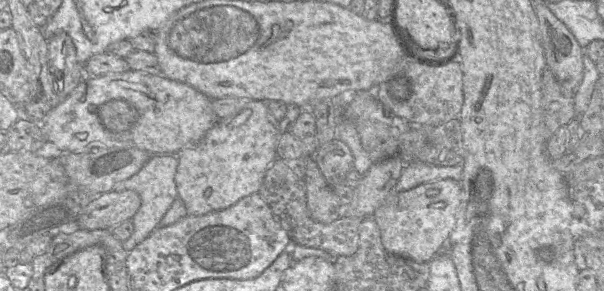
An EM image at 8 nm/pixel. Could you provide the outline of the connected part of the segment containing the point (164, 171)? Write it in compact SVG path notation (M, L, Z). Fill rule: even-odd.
M154 154L139 172L130 178L117 183L112 190L134 190L142 200L137 213L132 217L134 225L133 234L123 243L123 248L129 252L148 238L159 226L160 221L178 198L175 175L178 167L178 156L176 154Z

